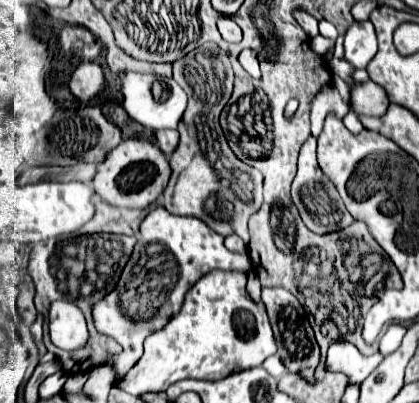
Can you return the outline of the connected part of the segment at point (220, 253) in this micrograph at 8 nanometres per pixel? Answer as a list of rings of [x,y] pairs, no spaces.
[[[156,205],[140,225],[138,243],[120,275],[118,287],[94,307],[96,329],[100,323],[100,331],[106,331],[106,335],[114,337],[124,349],[112,363],[116,379],[142,357],[144,337],[162,329],[172,319],[174,311],[180,311],[186,293],[202,275],[214,269],[246,271],[248,267],[248,255],[230,253],[224,247],[224,237],[212,231],[204,221],[178,217],[168,213],[162,205]]]

